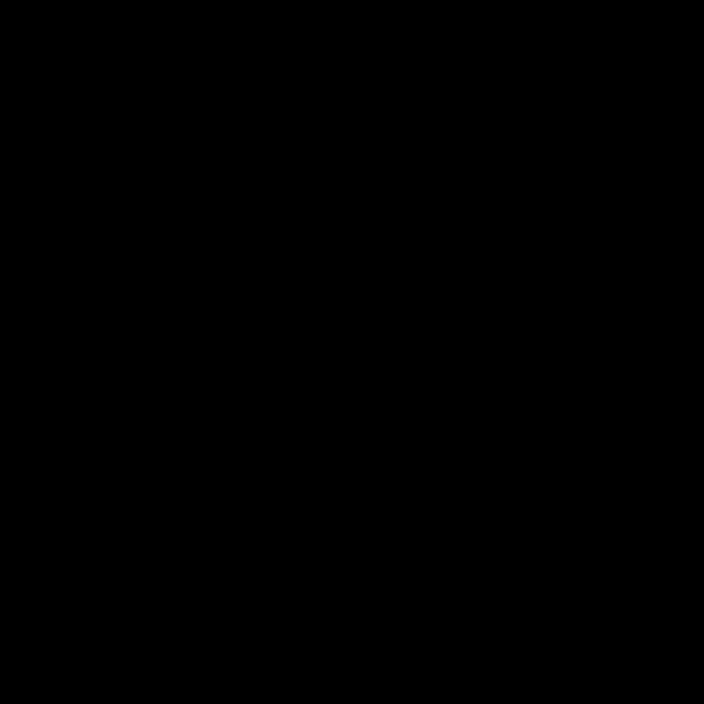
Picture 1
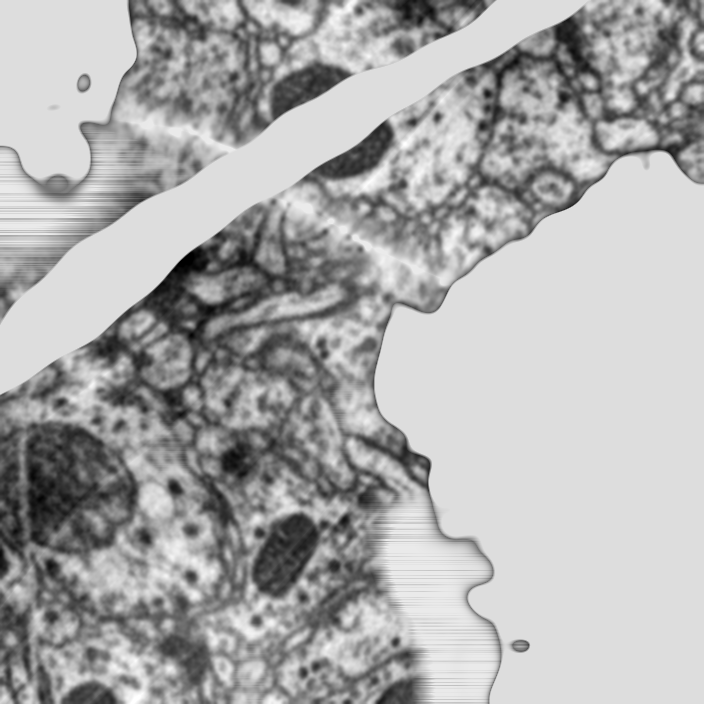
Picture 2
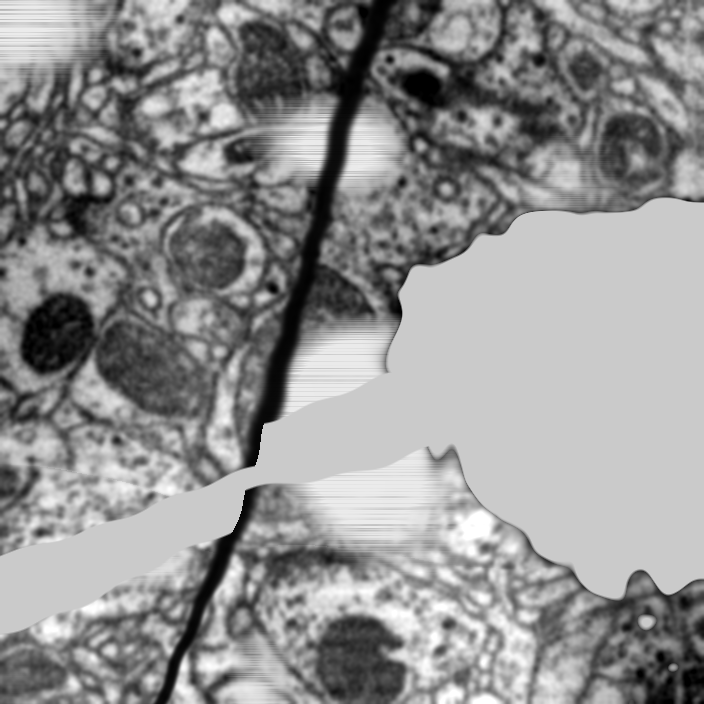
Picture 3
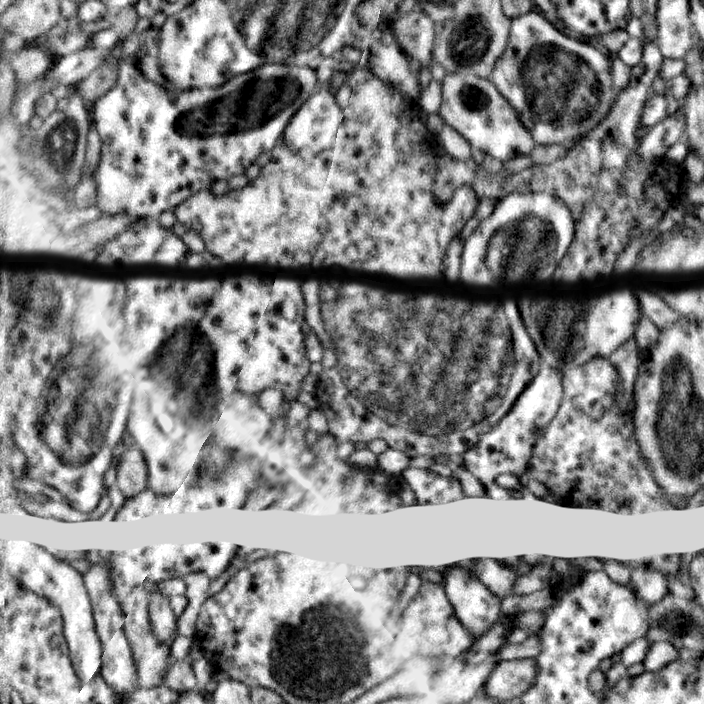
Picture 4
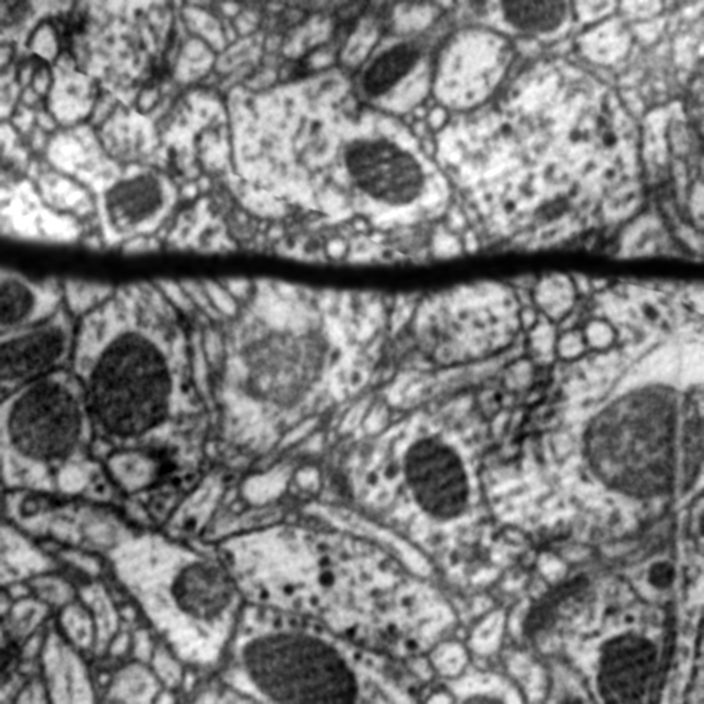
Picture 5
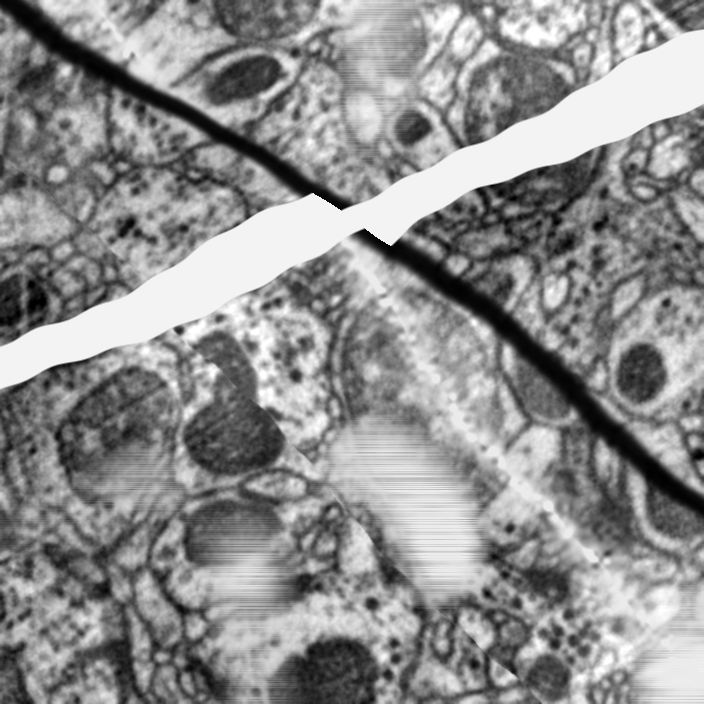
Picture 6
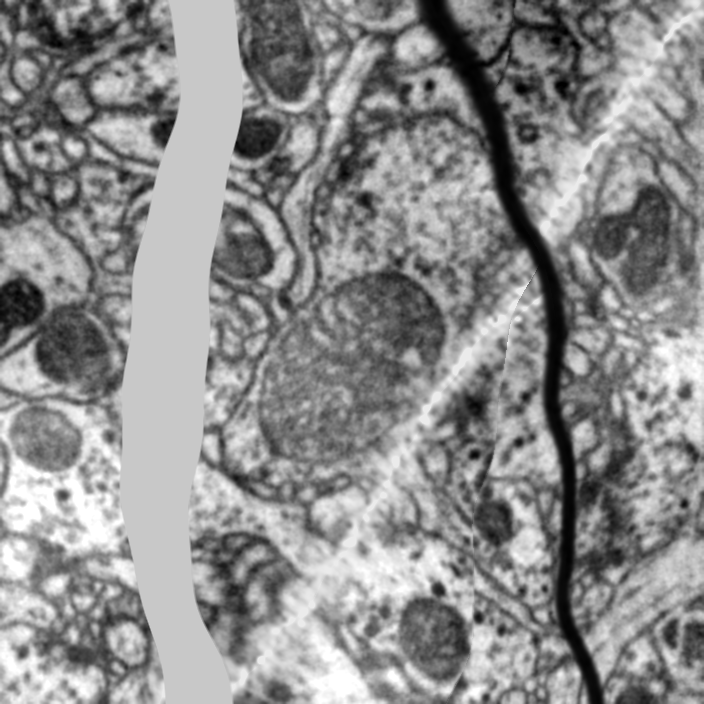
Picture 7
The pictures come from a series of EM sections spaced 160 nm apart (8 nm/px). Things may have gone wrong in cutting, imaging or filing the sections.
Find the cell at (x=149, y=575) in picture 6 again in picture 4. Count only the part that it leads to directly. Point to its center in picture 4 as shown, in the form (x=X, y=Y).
(x=165, y=622)

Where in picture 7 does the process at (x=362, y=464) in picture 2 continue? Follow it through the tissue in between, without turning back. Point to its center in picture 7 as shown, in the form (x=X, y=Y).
(x=322, y=515)

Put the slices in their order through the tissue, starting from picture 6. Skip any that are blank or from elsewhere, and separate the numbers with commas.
6, 4, 3, 7, 5, 2

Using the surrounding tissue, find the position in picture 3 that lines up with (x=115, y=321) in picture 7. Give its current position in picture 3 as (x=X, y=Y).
(x=164, y=332)

